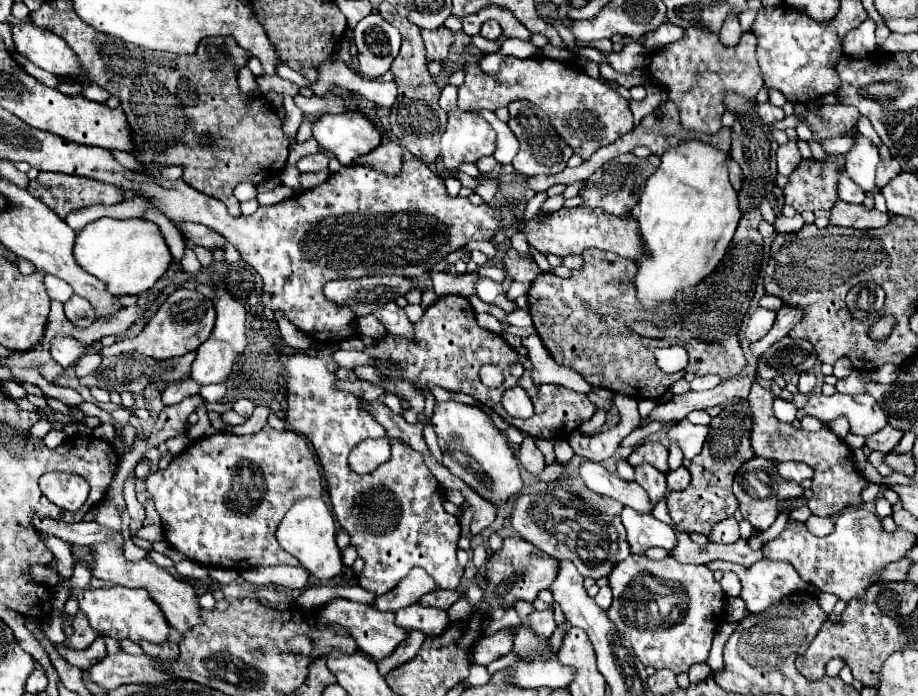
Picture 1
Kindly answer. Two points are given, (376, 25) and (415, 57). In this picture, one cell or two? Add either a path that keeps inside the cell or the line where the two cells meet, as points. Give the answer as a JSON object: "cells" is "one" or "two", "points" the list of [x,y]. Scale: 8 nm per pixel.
{"cells":"two","points":[[376,10],[385,21],[388,21],[400,31],[402,37],[402,45],[398,57],[394,60],[394,64],[391,65],[390,71]]}

